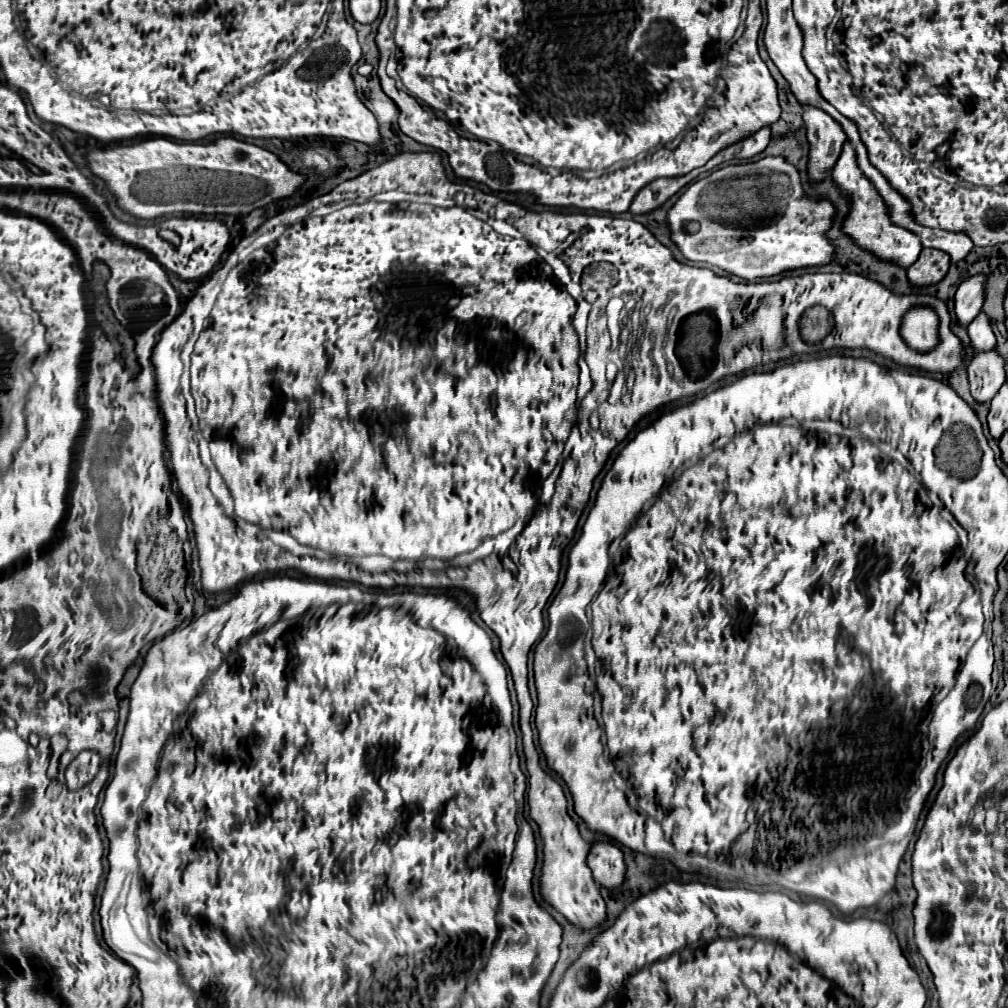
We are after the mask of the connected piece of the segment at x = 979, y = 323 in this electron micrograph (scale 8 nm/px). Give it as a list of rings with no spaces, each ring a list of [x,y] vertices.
[[[980,312],[972,324],[968,324],[968,336],[970,336],[970,346],[974,348],[974,352],[984,352],[984,350],[992,350],[996,346],[996,336],[988,324],[988,316],[984,316],[984,312]]]

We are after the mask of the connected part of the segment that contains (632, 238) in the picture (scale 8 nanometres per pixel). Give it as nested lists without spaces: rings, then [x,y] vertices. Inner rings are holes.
[[[408,152],[408,154],[396,154],[396,156],[394,156],[394,158],[390,158],[390,160],[388,160],[388,162],[384,162],[384,164],[380,164],[380,166],[378,166],[378,168],[374,168],[374,170],[368,170],[368,172],[364,172],[364,174],[362,174],[362,176],[358,176],[358,178],[354,178],[354,180],[348,180],[348,182],[344,182],[344,184],[340,184],[340,186],[336,186],[336,188],[334,188],[334,190],[332,190],[332,192],[330,192],[330,194],[326,194],[326,196],[320,196],[320,198],[314,198],[314,200],[310,200],[310,202],[306,202],[306,204],[302,204],[302,206],[296,206],[296,208],[290,208],[290,210],[284,210],[284,212],[282,212],[282,214],[280,214],[280,216],[278,216],[278,218],[276,218],[276,220],[272,220],[272,224],[270,224],[270,228],[274,228],[274,226],[277,226],[277,227],[275,227],[275,228],[274,228],[274,229],[273,229],[273,230],[272,230],[272,231],[277,231],[277,229],[278,229],[278,227],[284,227],[284,226],[287,226],[287,227],[285,227],[285,229],[284,229],[284,231],[285,231],[285,232],[284,232],[284,234],[282,234],[282,236],[280,236],[280,238],[278,238],[278,240],[276,240],[276,242],[274,242],[274,244],[257,244],[257,239],[263,239],[263,236],[257,236],[257,237],[256,237],[256,238],[255,238],[255,240],[254,240],[254,243],[248,243],[248,237],[243,237],[243,238],[242,238],[242,239],[241,239],[241,241],[240,241],[240,242],[239,242],[239,244],[238,244],[238,245],[236,245],[236,246],[235,246],[235,247],[234,247],[234,248],[233,248],[233,249],[232,249],[232,250],[231,250],[231,251],[230,251],[230,252],[229,252],[229,256],[228,256],[228,259],[227,259],[227,261],[226,261],[226,264],[228,264],[228,266],[229,266],[229,267],[228,267],[228,268],[229,268],[229,269],[228,269],[228,271],[231,271],[231,270],[232,270],[232,269],[233,269],[233,268],[234,268],[234,267],[235,267],[235,266],[236,266],[236,268],[234,268],[234,270],[232,270],[232,272],[230,272],[230,274],[228,274],[228,278],[226,278],[226,282],[222,282],[222,281],[220,281],[220,280],[219,280],[219,271],[220,271],[220,270],[222,270],[222,269],[223,269],[223,268],[221,268],[221,269],[219,269],[219,270],[216,270],[216,271],[215,271],[215,272],[212,272],[212,274],[211,274],[211,276],[209,276],[209,277],[208,277],[208,279],[206,279],[206,280],[205,280],[205,282],[204,282],[204,283],[203,283],[203,285],[202,285],[202,286],[201,286],[201,287],[200,287],[200,288],[198,288],[198,289],[197,289],[197,291],[196,291],[196,292],[197,292],[197,293],[196,293],[196,294],[200,294],[200,295],[201,295],[201,296],[202,296],[202,298],[203,298],[203,306],[202,306],[202,307],[201,307],[201,308],[200,308],[200,309],[195,309],[195,308],[190,308],[190,306],[188,306],[188,305],[186,305],[186,307],[185,307],[185,309],[184,309],[184,310],[183,310],[183,311],[182,311],[182,313],[181,313],[181,314],[180,314],[180,316],[178,316],[178,318],[176,318],[176,320],[174,320],[174,322],[172,322],[172,324],[170,324],[170,326],[168,326],[168,328],[166,328],[166,330],[164,330],[164,332],[162,332],[162,334],[160,334],[160,340],[158,340],[158,342],[156,342],[156,346],[154,346],[154,350],[152,350],[152,364],[154,364],[154,374],[156,374],[156,386],[158,386],[158,398],[160,398],[160,404],[162,404],[162,412],[164,412],[164,420],[166,420],[166,445],[167,445],[167,452],[166,452],[166,460],[167,460],[167,465],[168,465],[168,467],[169,467],[169,468],[170,468],[170,470],[171,470],[171,471],[172,471],[172,472],[174,472],[174,474],[176,474],[176,480],[178,480],[178,488],[180,488],[180,492],[182,492],[182,496],[184,496],[184,498],[186,498],[186,500],[188,500],[188,504],[190,504],[190,520],[192,520],[192,524],[194,524],[194,534],[196,534],[196,544],[198,544],[198,554],[200,554],[200,568],[202,568],[202,586],[204,586],[204,590],[210,590],[210,592],[222,592],[222,590],[226,590],[226,588],[230,588],[230,568],[232,568],[232,588],[234,588],[234,586],[236,586],[236,584],[240,584],[240,582],[242,582],[242,580],[248,580],[248,578],[252,578],[252,576],[256,576],[256,574],[260,574],[260,572],[274,572],[274,570],[287,570],[287,569],[290,569],[290,568],[295,568],[295,567],[296,567],[296,570],[301,570],[301,574],[302,574],[302,575],[304,575],[304,576],[306,576],[306,577],[308,577],[308,578],[312,578],[312,579],[316,579],[316,580],[323,580],[323,581],[344,581],[344,582],[358,582],[358,584],[364,584],[364,586],[372,586],[372,588],[374,588],[374,586],[380,586],[380,588],[392,588],[392,586],[398,586],[398,584],[408,584],[408,586],[424,586],[424,588],[438,588],[438,586],[440,586],[440,588],[450,588],[450,586],[452,586],[452,580],[448,580],[448,578],[446,578],[446,576],[444,576],[444,572],[438,572],[438,576],[436,576],[436,574],[434,574],[434,572],[430,572],[430,570],[428,570],[428,569],[427,569],[427,568],[424,568],[424,567],[422,567],[422,568],[416,568],[416,570],[414,570],[414,568],[412,568],[412,570],[407,570],[407,568],[409,568],[409,566],[411,566],[411,567],[416,567],[416,561],[414,561],[414,560],[412,560],[412,561],[410,561],[410,560],[398,560],[398,558],[416,558],[416,560],[420,560],[420,558],[440,558],[440,560],[444,560],[444,562],[450,562],[450,560],[452,560],[452,558],[454,558],[454,556],[458,556],[458,554],[462,554],[462,552],[470,552],[470,550],[472,550],[472,548],[476,548],[476,546],[478,546],[478,544],[480,544],[480,542],[482,542],[482,540],[484,540],[484,538],[490,538],[490,536],[496,536],[496,534],[500,534],[500,532],[504,532],[504,530],[508,530],[508,528],[510,528],[510,526],[514,526],[514,524],[516,524],[516,520],[520,520],[520,518],[528,518],[528,516],[532,516],[532,512],[534,512],[534,508],[536,508],[536,502],[539,502],[539,504],[546,504],[546,506],[540,506],[540,508],[538,508],[538,510],[536,510],[536,512],[534,512],[534,516],[532,516],[532,520],[530,520],[530,522],[528,522],[528,524],[526,524],[526,528],[524,528],[524,530],[522,530],[522,532],[520,532],[520,536],[518,536],[518,538],[516,538],[516,542],[514,542],[514,544],[512,544],[512,548],[510,548],[510,558],[512,558],[512,562],[514,562],[514,564],[516,564],[516,566],[518,566],[518,574],[516,574],[516,576],[512,576],[512,574],[510,574],[510,572],[508,572],[508,570],[504,570],[504,566],[502,566],[502,562],[500,562],[500,560],[498,560],[498,562],[494,562],[494,560],[490,560],[490,558],[486,558],[486,560],[478,560],[478,562],[474,562],[474,564],[470,564],[470,566],[468,566],[468,568],[466,568],[466,570],[464,570],[464,572],[466,572],[466,578],[464,578],[464,580],[454,580],[454,582],[456,582],[456,584],[454,584],[454,586],[456,586],[456,588],[462,588],[462,590],[464,590],[464,592],[466,592],[466,594],[472,594],[472,598],[474,598],[474,602],[476,602],[476,606],[478,606],[478,610],[480,610],[480,612],[478,612],[478,614],[480,614],[480,618],[482,618],[482,622],[484,622],[484,624],[486,624],[486,626],[488,626],[488,628],[492,628],[492,630],[494,630],[494,634],[496,634],[496,636],[498,636],[498,638],[500,638],[500,650],[502,650],[502,656],[504,656],[504,660],[506,660],[506,664],[508,664],[508,666],[510,666],[510,672],[512,672],[512,680],[514,680],[514,688],[516,688],[516,696],[518,696],[518,704],[520,704],[520,730],[522,730],[522,734],[524,734],[524,754],[526,754],[526,768],[528,768],[528,806],[530,806],[530,818],[532,818],[532,820],[534,820],[534,822],[536,822],[536,824],[538,824],[538,828],[540,828],[540,836],[542,836],[542,840],[544,840],[544,868],[542,868],[542,872],[544,872],[544,874],[542,874],[542,896],[544,896],[544,900],[546,900],[546,902],[548,902],[548,904],[550,904],[550,906],[554,906],[554,908],[556,908],[556,910],[558,910],[558,912],[562,912],[562,914],[564,914],[564,916],[566,916],[566,918],[568,918],[568,920],[570,920],[570,922],[572,922],[572,924],[576,924],[576,926],[580,926],[580,928],[592,928],[592,926],[596,926],[596,924],[600,924],[600,922],[602,922],[602,920],[604,920],[604,918],[606,918],[606,904],[604,904],[604,898],[602,898],[602,896],[600,896],[600,890],[598,890],[598,884],[596,884],[596,882],[594,882],[594,880],[592,880],[592,872],[590,872],[590,868],[588,868],[588,866],[586,866],[586,856],[588,856],[588,848],[590,848],[590,844],[588,844],[588,842],[586,842],[586,840],[582,840],[582,836],[580,836],[580,832],[578,832],[578,826],[576,826],[576,822],[574,822],[574,820],[572,820],[572,818],[570,818],[570,816],[568,816],[568,812],[566,812],[566,796],[564,796],[564,792],[562,792],[562,786],[560,786],[560,784],[558,784],[558,782],[556,782],[556,780],[554,780],[554,778],[552,778],[552,776],[550,776],[550,774],[548,774],[548,772],[544,772],[544,770],[542,770],[542,768],[540,768],[540,756],[538,756],[538,752],[536,752],[536,748],[534,748],[534,742],[532,742],[532,728],[530,728],[530,712],[532,712],[532,700],[530,700],[530,692],[528,692],[528,652],[530,652],[530,648],[532,648],[532,644],[534,644],[534,642],[536,642],[536,640],[538,640],[538,638],[540,638],[540,634],[542,634],[542,630],[544,630],[544,620],[542,620],[542,610],[544,610],[544,606],[546,606],[546,602],[548,602],[548,598],[550,598],[550,594],[552,594],[552,590],[554,590],[554,586],[556,586],[556,582],[558,582],[558,574],[560,574],[560,558],[562,558],[562,552],[564,552],[564,548],[566,548],[566,546],[568,546],[568,542],[570,542],[570,540],[572,540],[572,536],[574,536],[574,530],[576,530],[576,524],[578,524],[578,520],[580,520],[580,516],[582,516],[582,510],[584,510],[584,506],[586,506],[586,502],[588,502],[588,498],[590,498],[590,490],[592,490],[592,482],[594,482],[594,478],[596,478],[596,476],[598,476],[598,474],[600,474],[600,470],[602,470],[602,468],[604,468],[604,464],[606,464],[606,460],[608,460],[608,456],[610,456],[610,452],[612,452],[612,450],[614,450],[614,448],[616,448],[616,446],[618,446],[618,444],[620,444],[620,442],[622,442],[622,440],[624,440],[624,438],[626,438],[626,436],[628,436],[628,432],[630,432],[630,430],[632,430],[632,428],[634,428],[634,424],[636,424],[636,422],[638,422],[638,420],[640,420],[640,418],[644,418],[644,416],[646,416],[646,414],[650,414],[650,412],[652,412],[652,410],[656,410],[656,408],[660,408],[660,407],[661,407],[661,406],[664,406],[664,405],[666,405],[666,404],[668,404],[668,403],[669,403],[669,402],[674,402],[674,401],[676,401],[676,400],[678,400],[678,398],[682,398],[682,396],[690,396],[690,394],[698,394],[698,392],[702,392],[702,390],[706,390],[706,388],[708,388],[708,384],[710,384],[710,382],[716,382],[716,380],[720,380],[720,378],[722,378],[722,376],[726,376],[726,374],[738,374],[738,372],[742,372],[742,370],[746,370],[746,368],[750,368],[750,366],[754,366],[754,362],[756,362],[756,356],[762,356],[762,352],[760,352],[760,348],[758,348],[758,346],[750,346],[750,348],[742,348],[742,350],[740,350],[740,352],[738,352],[738,354],[736,354],[736,358],[734,358],[734,360],[732,360],[732,362],[730,362],[730,364],[726,364],[726,360],[724,360],[724,356],[722,356],[722,352],[720,352],[720,348],[718,348],[718,344],[716,344],[716,342],[718,342],[718,340],[722,340],[722,338],[724,338],[724,336],[726,336],[726,332],[727,332],[727,331],[729,331],[729,330],[730,330],[730,328],[732,328],[732,326],[734,326],[734,324],[736,324],[736,314],[732,314],[732,313],[731,313],[731,312],[730,312],[730,311],[729,311],[729,303],[728,303],[728,296],[730,296],[730,294],[738,294],[738,292],[764,292],[764,290],[768,290],[768,288],[770,288],[770,292],[780,292],[780,294],[782,294],[782,298],[784,298],[784,314],[786,314],[786,322],[788,322],[788,352],[790,352],[790,354],[810,354],[810,352],[818,352],[818,350],[832,350],[832,348],[850,348],[850,350],[854,350],[854,348],[866,348],[866,350],[870,350],[870,352],[874,352],[874,354],[880,354],[880,356],[886,356],[886,358],[890,358],[890,360],[894,360],[894,362],[896,362],[896,364],[902,364],[902,366],[910,366],[910,368],[918,368],[918,370],[924,370],[924,372],[944,372],[944,374],[948,374],[948,372],[952,372],[952,370],[956,370],[956,368],[958,368],[958,366],[960,366],[960,362],[962,362],[962,348],[960,348],[960,340],[958,340],[958,338],[956,338],[956,336],[954,336],[954,334],[952,334],[952,330],[950,330],[950,314],[948,314],[948,308],[946,308],[946,304],[944,304],[944,302],[942,302],[942,300],[936,300],[936,298],[934,298],[934,296],[922,296],[922,294],[918,294],[918,296],[916,296],[916,294],[910,294],[910,296],[898,296],[898,294],[894,294],[894,292],[890,292],[890,290],[886,290],[886,288],[884,288],[884,286],[882,286],[882,284],[878,284],[878,282],[874,282],[874,280],[868,280],[868,278],[864,278],[864,276],[856,276],[856,274],[822,274],[822,272],[814,272],[814,274],[802,274],[802,276],[784,276],[784,278],[782,278],[782,280],[778,280],[778,282],[766,282],[766,288],[764,288],[764,284],[736,284],[736,282],[732,282],[732,280],[730,280],[730,278],[726,278],[726,276],[720,276],[720,274],[716,274],[716,272],[712,272],[712,270],[710,270],[710,268],[696,268],[696,266],[688,266],[688,264],[682,264],[682,262],[678,262],[678,260],[676,260],[676,258],[674,258],[674,256],[672,256],[672,252],[670,252],[670,250],[668,250],[668,248],[666,248],[666,246],[662,246],[662,244],[660,244],[660,242],[658,242],[658,240],[656,240],[656,238],[654,238],[654,236],[652,236],[652,234],[650,234],[650,232],[648,232],[648,230],[646,230],[646,228],[644,228],[644,226],[642,226],[642,224],[640,224],[640,222],[636,222],[636,220],[624,220],[624,218],[612,218],[612,216],[604,216],[604,214],[592,214],[592,216],[598,216],[598,218],[584,218],[584,220],[582,220],[582,216],[584,216],[584,214],[578,214],[578,212],[576,212],[576,214],[558,214],[558,212],[550,212],[550,210],[546,210],[546,212],[530,212],[530,210],[524,210],[524,208],[522,208],[522,206],[518,206],[518,204],[508,204],[508,202],[504,202],[504,200],[500,200],[500,198],[498,198],[498,196],[494,196],[494,194],[484,194],[484,192],[480,192],[480,190],[474,190],[474,188],[470,188],[470,186],[468,186],[468,184],[462,184],[462,182],[460,182],[460,184],[448,184],[448,178],[446,178],[446,174],[444,174],[444,168],[442,168],[442,164],[440,164],[440,156],[438,156],[438,154],[432,154],[432,152],[420,152],[420,154],[410,154],[410,152]],[[388,190],[400,190],[400,192],[406,192],[406,194],[426,194],[426,192],[428,192],[428,194],[434,194],[434,196],[444,196],[444,198],[452,198],[452,200],[454,200],[454,202],[456,202],[456,206],[454,206],[454,208],[434,208],[434,206],[424,206],[424,204],[408,204],[408,202],[402,202],[402,204],[386,204],[386,202],[376,202],[376,200],[368,200],[368,198],[374,198],[374,196],[376,196],[376,194],[380,194],[380,192],[388,192]],[[356,198],[364,198],[364,200],[368,200],[368,202],[364,202],[364,204],[350,204],[350,202],[349,202],[349,201],[347,201],[347,200],[356,200]],[[574,276],[578,276],[578,278],[580,278],[580,284],[584,284],[584,292],[582,292],[582,293],[581,293],[581,287],[580,287],[580,284],[579,284],[579,283],[575,283],[575,282],[574,282],[574,281],[573,281],[573,280],[572,280],[572,278],[574,278]],[[592,294],[594,294],[594,298],[596,298],[596,306],[598,306],[598,308],[600,308],[600,306],[606,306],[606,302],[608,302],[608,300],[610,300],[610,298],[614,298],[614,296],[620,296],[620,298],[622,298],[622,300],[630,300],[630,298],[634,298],[634,300],[638,300],[638,302],[642,302],[642,306],[644,306],[644,308],[648,308],[648,304],[644,304],[644,296],[646,296],[646,294],[648,294],[648,296],[650,296],[650,300],[654,300],[654,308],[658,308],[658,310],[654,310],[654,308],[650,308],[650,309],[651,309],[651,313],[650,313],[650,319],[648,319],[648,320],[647,320],[647,325],[646,325],[646,327],[645,327],[645,329],[644,329],[644,337],[643,337],[643,340],[642,340],[642,342],[641,342],[641,343],[640,343],[640,345],[639,345],[639,348],[638,348],[638,350],[640,350],[640,351],[639,351],[639,354],[634,354],[634,356],[636,356],[636,358],[632,358],[632,362],[634,362],[634,364],[632,364],[632,368],[634,368],[634,370],[636,370],[636,388],[634,388],[634,400],[632,400],[632,404],[630,404],[630,406],[628,406],[628,412],[616,412],[616,416],[614,416],[614,420],[612,420],[612,416],[610,416],[610,418],[608,418],[608,420],[604,420],[604,422],[602,422],[602,424],[600,424],[600,428],[592,428],[592,426],[590,426],[590,422],[588,422],[588,420],[578,420],[578,426],[580,426],[580,430],[582,430],[582,446],[580,446],[580,448],[578,448],[578,450],[576,450],[576,452],[574,452],[574,454],[572,454],[572,456],[570,456],[570,458],[568,458],[568,460],[566,460],[566,462],[564,462],[564,468],[562,468],[562,467],[555,467],[555,468],[554,468],[554,466],[556,466],[556,462],[558,462],[558,458],[560,458],[560,454],[562,454],[562,448],[564,448],[564,442],[566,442],[566,438],[568,438],[568,434],[570,434],[570,428],[572,428],[572,426],[574,426],[574,422],[576,422],[576,386],[578,386],[578,356],[580,356],[580,348],[578,348],[578,337],[579,337],[579,341],[580,341],[580,342],[586,342],[586,335],[585,335],[585,333],[586,333],[586,327],[587,327],[587,321],[588,321],[588,315],[589,315],[589,312],[590,312],[590,310],[591,310],[591,305],[590,305],[590,304],[592,304],[592,302],[594,302],[594,300],[592,300]],[[810,306],[824,306],[824,308],[828,308],[828,310],[830,310],[830,312],[832,312],[832,314],[834,314],[834,320],[836,320],[836,326],[834,326],[834,330],[832,330],[832,332],[830,332],[830,334],[828,334],[828,336],[826,336],[826,338],[824,338],[824,340],[822,340],[822,342],[820,342],[820,344],[816,344],[816,346],[808,346],[808,344],[804,344],[804,342],[802,342],[802,340],[800,340],[800,336],[798,336],[798,328],[796,328],[796,322],[798,322],[798,318],[800,318],[800,314],[802,314],[802,312],[804,312],[804,308],[810,308]],[[914,306],[928,306],[928,308],[934,308],[934,312],[936,312],[936,314],[938,314],[938,318],[940,318],[940,332],[938,332],[938,338],[940,338],[940,342],[938,342],[938,344],[936,344],[936,348],[934,348],[934,352],[916,352],[916,350],[914,350],[914,348],[910,348],[910,346],[908,346],[908,344],[906,344],[906,342],[904,342],[904,338],[902,338],[902,336],[900,336],[900,326],[902,326],[902,318],[904,318],[904,314],[906,314],[906,312],[908,312],[908,310],[910,310],[910,308],[914,308]],[[706,308],[710,308],[710,309],[713,309],[713,310],[714,310],[714,311],[715,311],[715,312],[716,312],[716,314],[717,314],[717,320],[718,320],[718,324],[719,324],[719,330],[720,330],[720,332],[716,332],[716,330],[712,330],[712,332],[710,332],[710,334],[712,334],[712,336],[708,336],[708,340],[702,340],[702,338],[698,338],[698,340],[696,340],[696,352],[694,352],[694,354],[692,354],[692,346],[690,346],[690,352],[688,352],[688,354],[686,354],[686,352],[684,352],[684,350],[686,350],[686,348],[688,348],[688,346],[684,346],[684,348],[682,348],[682,350],[678,350],[678,339],[679,339],[679,336],[686,336],[686,334],[682,334],[682,332],[680,332],[680,326],[681,326],[681,323],[682,323],[682,321],[683,321],[683,320],[684,320],[684,316],[689,316],[689,315],[691,315],[691,314],[693,314],[693,313],[697,313],[697,312],[700,312],[700,311],[702,311],[702,310],[703,310],[703,309],[706,309]],[[662,346],[664,346],[664,360],[668,360],[668,359],[669,359],[669,358],[671,358],[671,359],[672,359],[672,355],[674,355],[674,356],[673,356],[673,357],[676,357],[676,359],[675,359],[675,360],[677,360],[677,358],[678,358],[678,362],[680,362],[680,366],[682,366],[682,370],[684,370],[684,378],[682,378],[682,386],[678,386],[678,384],[676,384],[676,380],[674,380],[674,376],[672,376],[672,374],[671,374],[671,373],[670,373],[670,372],[668,372],[668,370],[666,370],[666,372],[664,372],[664,370],[660,370],[660,368],[656,368],[656,364],[654,364],[654,358],[652,358],[652,356],[650,356],[650,358],[648,358],[648,356],[640,356],[640,352],[642,352],[642,354],[644,354],[644,352],[648,352],[648,348],[654,348],[654,356],[656,356],[656,354],[658,354],[658,356],[660,356],[660,360],[662,360],[662,352],[660,352],[660,348],[662,348]],[[191,354],[192,354],[192,368],[190,368],[190,363],[189,363],[189,360],[187,360],[187,362],[186,362],[186,363],[185,363],[185,365],[184,365],[184,366],[182,366],[182,360],[180,360],[180,357],[182,357],[182,359],[183,359],[183,358],[187,358],[187,359],[189,359],[189,357],[191,357]],[[194,400],[196,400],[196,412],[198,412],[198,418],[200,418],[200,430],[202,430],[202,434],[204,434],[204,438],[206,438],[206,440],[208,440],[208,442],[212,442],[212,444],[224,444],[224,448],[226,448],[226,450],[228,450],[228,448],[230,448],[230,454],[228,454],[228,452],[226,452],[226,450],[224,450],[224,454],[214,454],[214,458],[212,458],[212,462],[214,462],[214,466],[216,466],[216,468],[218,468],[218,472],[220,472],[220,474],[222,474],[222,478],[224,478],[224,480],[226,480],[226,484],[228,484],[228,488],[230,488],[230,492],[232,492],[232,498],[234,498],[234,504],[236,504],[236,516],[238,516],[238,518],[242,518],[242,520],[246,520],[246,522],[250,522],[250,524],[256,524],[256,526],[260,526],[260,528],[264,528],[264,530],[271,530],[271,541],[272,541],[272,542],[273,542],[273,543],[275,543],[275,544],[272,544],[272,542],[270,542],[270,546],[268,546],[268,542],[266,542],[266,552],[264,552],[264,546],[262,546],[262,542],[258,542],[258,540],[254,540],[254,544],[252,544],[252,540],[246,540],[246,536],[244,536],[244,532],[242,532],[242,530],[240,530],[240,528],[238,528],[238,526],[236,526],[236,522],[234,522],[234,520],[232,520],[232,518],[228,518],[228,516],[224,516],[224,514],[222,514],[222,508],[220,508],[220,506],[218,506],[218,502],[216,502],[216,498],[214,498],[214,496],[212,496],[212,492],[210,492],[210,488],[208,488],[208,468],[206,468],[206,466],[204,466],[204,464],[202,464],[202,460],[200,460],[200,456],[198,456],[198,445],[199,445],[199,441],[198,441],[198,438],[197,438],[197,434],[196,434],[196,431],[195,431],[195,430],[192,430],[192,429],[194,429],[194,428],[193,428],[193,427],[192,427],[192,426],[193,426],[193,423],[195,423],[195,422],[197,422],[197,421],[194,421],[194,420],[193,420],[193,419],[191,419],[191,418],[196,418],[196,414],[194,414]],[[282,549],[283,549],[283,551],[284,551],[284,552],[285,552],[285,554],[286,554],[286,555],[288,555],[288,557],[283,557],[283,558],[281,558],[281,557],[280,557],[280,554],[282,554]],[[382,556],[388,556],[388,558],[392,558],[392,560],[398,560],[398,561],[396,561],[396,562],[395,562],[395,565],[394,565],[394,561],[392,561],[392,568],[390,568],[390,570],[382,570],[382,572],[372,572],[372,570],[373,570],[373,571],[375,571],[375,570],[376,570],[376,569],[374,569],[374,568],[377,568],[377,567],[376,567],[376,561],[377,561],[377,559],[378,559],[378,558],[379,558],[379,557],[382,557]]]

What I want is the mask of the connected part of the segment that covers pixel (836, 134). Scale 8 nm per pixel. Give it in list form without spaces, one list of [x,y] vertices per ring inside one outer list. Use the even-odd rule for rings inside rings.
[[[804,108],[804,124],[810,142],[808,178],[810,184],[818,184],[834,168],[846,142],[846,134],[838,122],[834,122],[818,108]]]

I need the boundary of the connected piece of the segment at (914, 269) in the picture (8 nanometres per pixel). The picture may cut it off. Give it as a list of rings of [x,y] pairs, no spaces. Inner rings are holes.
[[[926,248],[920,252],[920,258],[906,270],[906,274],[912,286],[924,288],[940,282],[946,276],[948,268],[948,256],[944,256],[944,252],[934,252]]]

